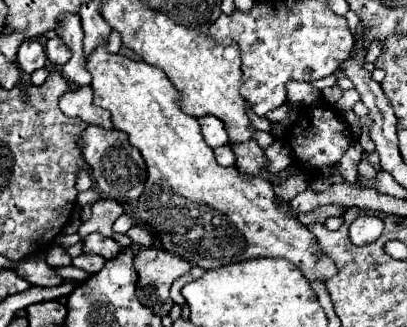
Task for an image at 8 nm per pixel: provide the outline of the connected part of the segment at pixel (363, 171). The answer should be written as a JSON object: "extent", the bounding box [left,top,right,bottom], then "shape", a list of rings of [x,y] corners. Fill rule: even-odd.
{"extent":[357,152,377,179],"shape":[[[364,152],[364,156],[362,156],[362,160],[358,165],[357,169],[357,176],[361,179],[373,179],[377,175],[377,171],[370,165],[368,164],[368,154]]]}

